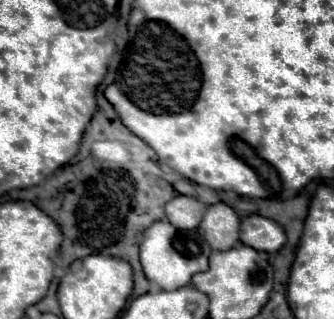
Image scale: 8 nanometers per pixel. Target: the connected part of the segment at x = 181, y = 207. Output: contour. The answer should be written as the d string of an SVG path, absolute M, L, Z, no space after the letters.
M178 195L166 205L166 217L176 229L196 229L204 213L206 213L206 205L186 195Z

